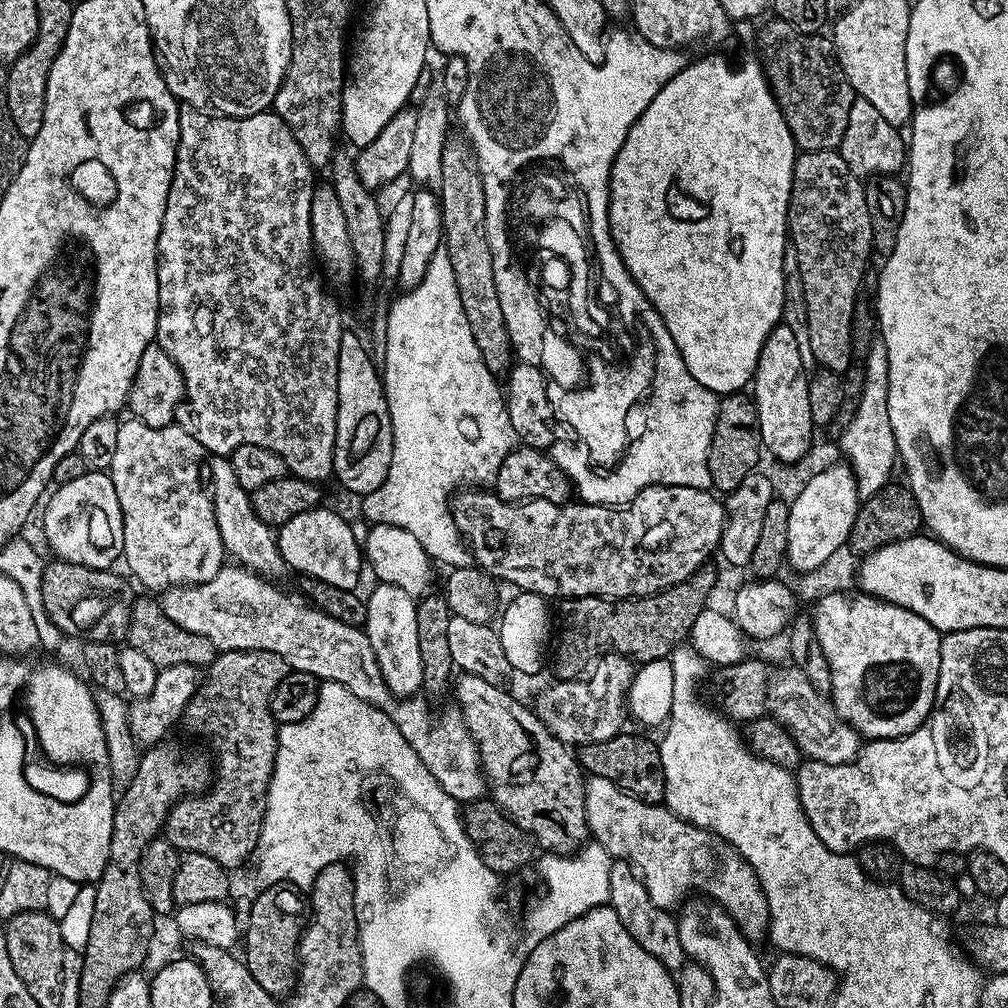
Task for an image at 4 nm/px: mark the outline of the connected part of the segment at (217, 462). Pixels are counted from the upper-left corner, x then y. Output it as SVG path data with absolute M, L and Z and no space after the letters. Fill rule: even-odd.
M216 454L212 461L206 464L206 476L210 481L210 495L214 506L214 518L218 522L218 534L222 534L224 551L232 556L237 565L243 566L257 576L276 578L280 571L285 571L286 565L280 556L277 537L274 530L258 514L254 514L252 497L238 482L234 475L234 466L231 459L224 454ZM209 476L209 477L208 477ZM212 479L212 484L211 480Z

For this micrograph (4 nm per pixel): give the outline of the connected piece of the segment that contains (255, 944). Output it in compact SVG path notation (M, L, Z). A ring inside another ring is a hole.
M287 882L269 884L259 891L248 912L248 925L242 928L242 959L262 990L284 998L294 988L294 977L298 972L298 945L310 919L310 900L301 889Z

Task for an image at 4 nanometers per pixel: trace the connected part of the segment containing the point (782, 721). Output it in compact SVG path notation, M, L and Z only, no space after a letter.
M780 666L768 677L766 712L798 742L801 753L809 760L830 766L845 764L856 758L862 747L862 737L836 713L831 699L816 691L806 674L795 666Z

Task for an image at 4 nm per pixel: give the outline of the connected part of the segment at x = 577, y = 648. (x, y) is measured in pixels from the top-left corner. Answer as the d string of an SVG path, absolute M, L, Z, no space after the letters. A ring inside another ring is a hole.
M705 566L680 584L664 588L653 596L611 603L599 596L561 599L560 633L557 636L555 633L554 647L550 652L553 677L556 680L574 680L578 675L576 659L592 662L601 654L626 656L636 662L671 657L691 633L694 618L708 607L707 595L714 587L715 576L715 567Z

